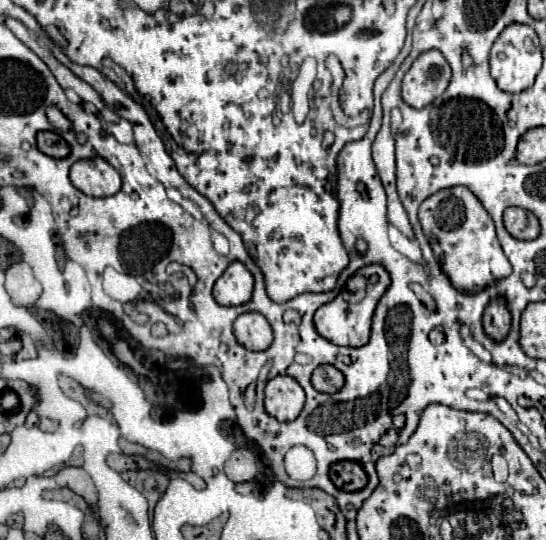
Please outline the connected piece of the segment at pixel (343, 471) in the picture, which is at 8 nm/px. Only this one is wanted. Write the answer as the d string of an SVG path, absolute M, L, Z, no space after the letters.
M336 462L330 466L330 480L344 492L362 490L368 482L364 468L358 462Z

